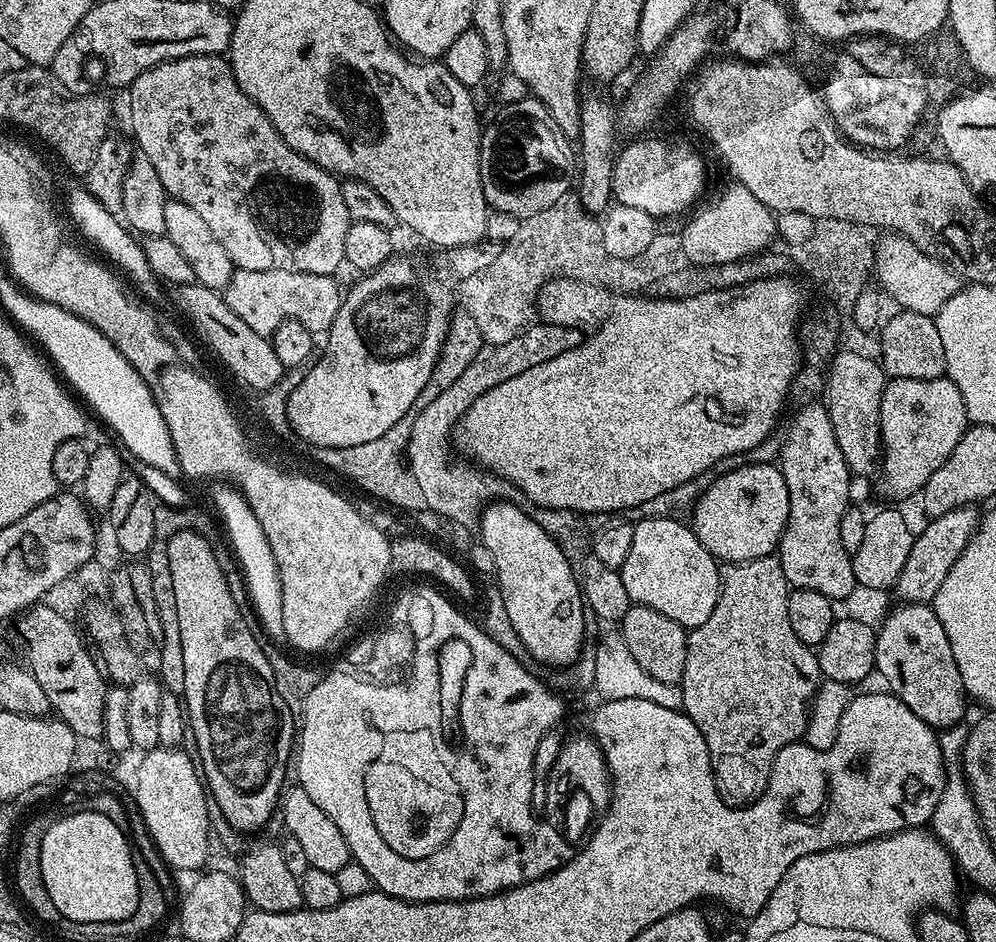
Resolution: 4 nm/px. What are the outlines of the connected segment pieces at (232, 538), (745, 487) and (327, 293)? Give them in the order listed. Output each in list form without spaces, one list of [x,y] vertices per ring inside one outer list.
[[[211,481],[208,488],[210,500],[215,508],[213,511],[221,520],[222,528],[227,535],[233,555],[237,560],[241,575],[246,583],[249,603],[254,608],[263,628],[274,642],[286,642],[285,626],[282,617],[282,590],[280,575],[277,574],[277,562],[274,552],[270,549],[269,539],[262,530],[249,502],[239,488],[231,481]]]
[[[744,464],[733,472],[724,472],[712,485],[705,487],[691,509],[690,527],[695,532],[698,542],[714,559],[724,564],[741,564],[747,560],[757,560],[773,555],[780,543],[780,535],[788,521],[790,498],[786,494],[786,482],[779,467],[772,464]]]
[[[236,268],[228,285],[222,289],[226,306],[254,330],[269,338],[287,320],[302,322],[313,334],[327,333],[328,327],[338,318],[342,288],[336,285],[337,277],[326,274],[306,274],[294,270],[246,270]]]

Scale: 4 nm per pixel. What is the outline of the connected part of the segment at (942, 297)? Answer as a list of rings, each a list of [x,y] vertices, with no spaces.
[[[888,234],[876,245],[874,280],[884,287],[890,299],[900,303],[901,309],[935,317],[945,302],[960,291],[962,281],[944,265],[943,259],[932,254],[927,256],[919,247],[919,243],[909,240],[907,236]]]

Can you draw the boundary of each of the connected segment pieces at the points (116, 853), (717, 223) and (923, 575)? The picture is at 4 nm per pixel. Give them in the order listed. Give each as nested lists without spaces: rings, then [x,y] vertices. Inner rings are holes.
[[[75,810],[61,815],[60,820],[53,819],[44,831],[40,843],[40,873],[46,886],[46,894],[50,894],[50,902],[54,902],[59,915],[65,921],[74,923],[118,923],[128,922],[136,916],[138,906],[138,879],[131,861],[133,845],[128,845],[125,829],[110,822],[108,816],[100,812],[77,812]]]
[[[733,183],[717,200],[712,200],[679,233],[689,264],[725,264],[744,256],[755,256],[777,239],[776,216],[750,190]]]
[[[965,506],[958,510],[950,510],[950,514],[933,516],[927,521],[924,529],[915,533],[910,546],[910,558],[906,558],[906,566],[898,578],[894,589],[897,601],[904,604],[927,604],[938,594],[942,582],[946,582],[946,574],[958,562],[962,550],[972,541],[972,535],[976,533],[978,523],[977,509]]]

